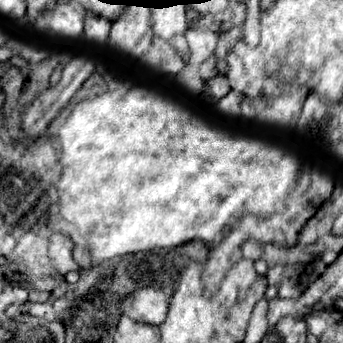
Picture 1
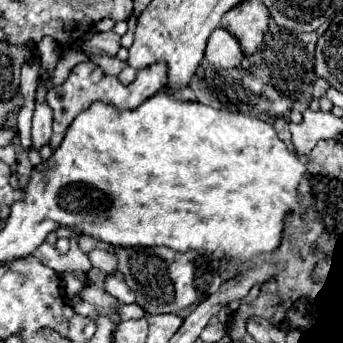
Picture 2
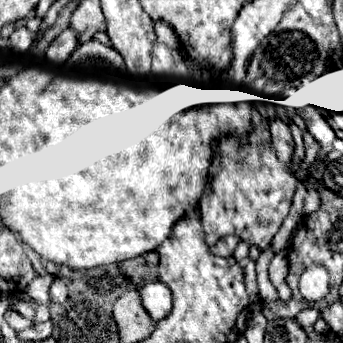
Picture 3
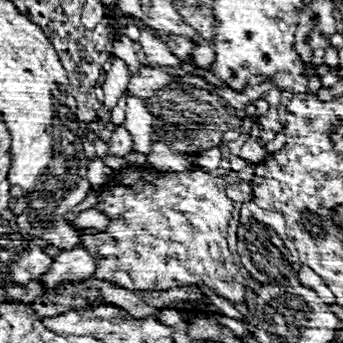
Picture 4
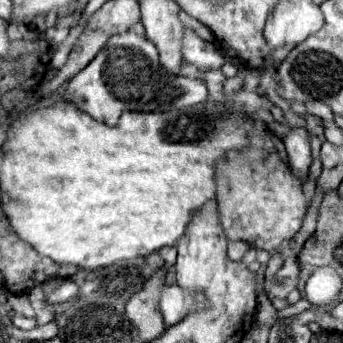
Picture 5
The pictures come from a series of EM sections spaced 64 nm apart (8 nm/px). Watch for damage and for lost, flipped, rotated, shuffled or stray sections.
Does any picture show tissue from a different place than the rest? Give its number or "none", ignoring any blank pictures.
4

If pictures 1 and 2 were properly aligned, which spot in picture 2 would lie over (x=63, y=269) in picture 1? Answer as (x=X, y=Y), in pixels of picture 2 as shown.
(x=303, y=128)

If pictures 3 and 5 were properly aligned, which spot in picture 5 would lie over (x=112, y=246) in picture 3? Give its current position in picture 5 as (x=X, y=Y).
(x=135, y=240)

